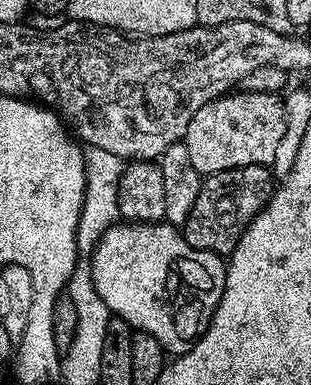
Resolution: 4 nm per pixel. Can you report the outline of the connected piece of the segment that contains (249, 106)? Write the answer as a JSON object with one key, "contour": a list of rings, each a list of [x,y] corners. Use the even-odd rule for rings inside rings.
{"contour":[[[234,90],[195,110],[195,118],[191,118],[183,142],[187,146],[187,154],[191,154],[195,170],[207,177],[252,164],[272,165],[284,129],[285,106],[280,95]]]}

